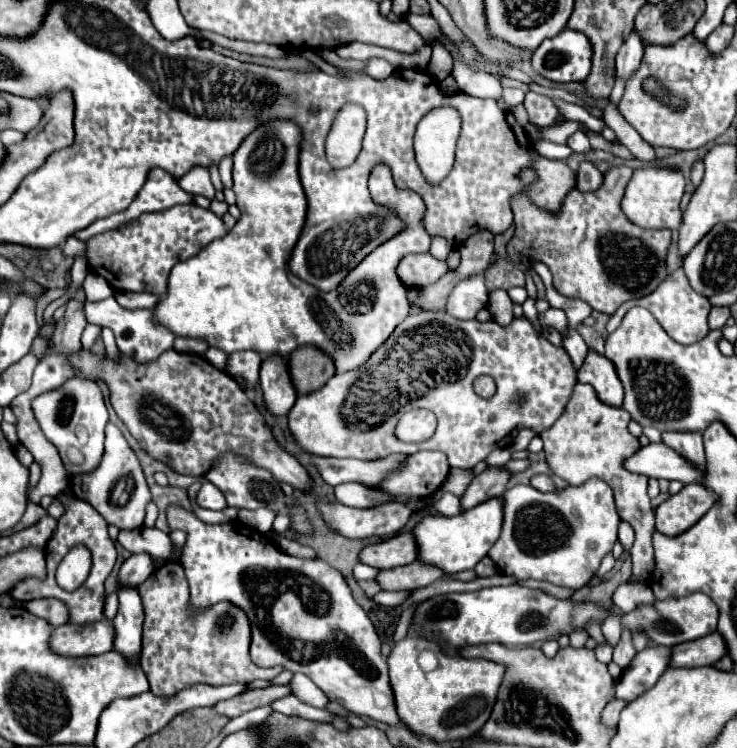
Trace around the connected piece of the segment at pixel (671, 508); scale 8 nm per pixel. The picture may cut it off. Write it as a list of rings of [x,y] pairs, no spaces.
[[[685,485],[677,495],[671,495],[667,501],[663,501],[657,507],[655,527],[663,535],[679,535],[679,533],[687,531],[689,527],[693,527],[717,503],[717,499],[719,497],[713,491],[709,491],[707,487],[703,487],[703,485]]]

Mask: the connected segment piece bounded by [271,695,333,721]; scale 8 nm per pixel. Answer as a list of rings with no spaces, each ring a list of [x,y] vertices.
[[[289,697],[289,699],[279,699],[275,703],[271,703],[271,707],[279,713],[285,715],[293,715],[293,717],[305,717],[305,719],[313,719],[313,721],[329,721],[333,715],[329,711],[323,709],[315,709],[311,705],[301,703],[297,697]]]

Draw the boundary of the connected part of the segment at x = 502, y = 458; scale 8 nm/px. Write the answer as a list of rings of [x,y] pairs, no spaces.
[[[495,449],[485,459],[488,466],[503,466],[511,460],[511,453],[507,449]]]

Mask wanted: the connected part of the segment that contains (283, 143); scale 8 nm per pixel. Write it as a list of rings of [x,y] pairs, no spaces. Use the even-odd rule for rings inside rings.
[[[281,119],[259,127],[241,143],[239,151],[235,151],[233,155],[233,191],[237,195],[241,219],[227,233],[227,237],[209,243],[195,257],[173,267],[169,275],[167,295],[155,307],[155,315],[159,315],[159,319],[163,319],[163,323],[167,323],[167,327],[171,327],[177,337],[199,337],[209,341],[211,347],[219,347],[227,353],[253,349],[263,357],[287,357],[291,351],[295,351],[295,347],[315,343],[315,347],[323,347],[323,351],[327,351],[327,355],[335,359],[337,373],[343,373],[365,363],[367,357],[409,315],[411,305],[407,303],[407,287],[403,285],[433,285],[435,279],[441,279],[447,273],[447,263],[427,253],[431,247],[431,237],[421,225],[423,201],[413,191],[399,191],[393,183],[391,171],[387,169],[387,165],[381,163],[375,165],[375,169],[371,171],[369,191],[379,205],[393,207],[397,215],[407,223],[407,227],[387,243],[379,245],[371,255],[367,255],[357,265],[355,273],[347,273],[347,279],[339,285],[339,289],[323,293],[295,277],[289,271],[287,263],[307,215],[307,199],[297,171],[299,137],[299,127]]]

